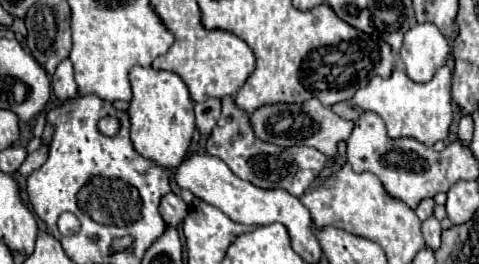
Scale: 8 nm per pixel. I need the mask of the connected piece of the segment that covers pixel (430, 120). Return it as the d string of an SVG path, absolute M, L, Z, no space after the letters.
M442 66L430 82L418 84L412 82L402 68L394 68L390 78L374 76L364 88L358 88L356 94L348 100L352 106L378 114L388 130L390 138L416 138L418 142L432 146L438 140L446 140L452 124L452 96L450 96L452 74Z

